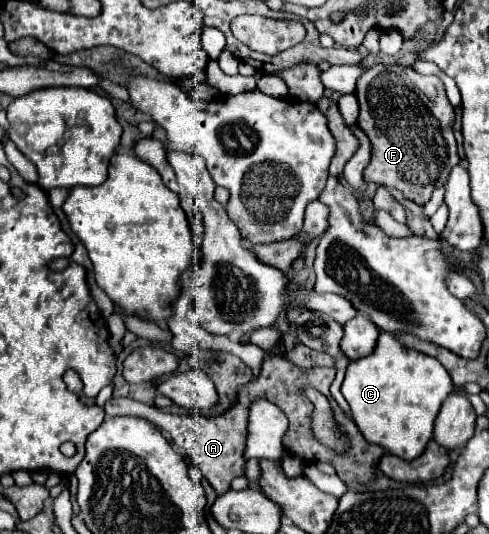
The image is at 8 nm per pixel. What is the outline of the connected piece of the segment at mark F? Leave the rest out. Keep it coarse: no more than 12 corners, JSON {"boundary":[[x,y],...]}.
{"boundary":[[373,65],[365,181],[425,205],[459,163],[439,77]]}

